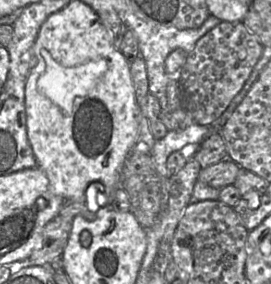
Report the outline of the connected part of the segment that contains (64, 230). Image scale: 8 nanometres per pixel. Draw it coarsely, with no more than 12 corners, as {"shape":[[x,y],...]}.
{"shape":[[57,215],[44,228],[30,266],[44,266],[61,257],[72,218]]}

